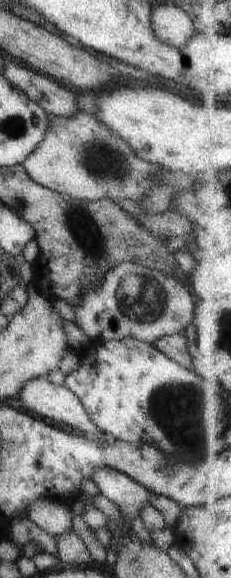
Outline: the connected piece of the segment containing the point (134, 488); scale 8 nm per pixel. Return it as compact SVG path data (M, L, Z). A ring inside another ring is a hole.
M98 468L92 472L90 480L98 487L100 495L118 507L124 530L129 528L133 518L136 518L142 504L149 502L150 490L117 470Z

